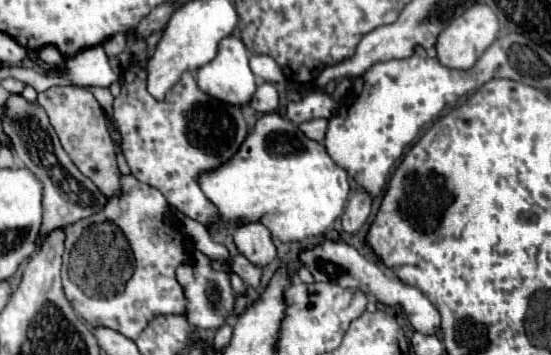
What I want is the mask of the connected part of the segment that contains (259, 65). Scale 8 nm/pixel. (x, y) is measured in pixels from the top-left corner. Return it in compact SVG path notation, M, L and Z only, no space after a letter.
M252 55L250 57L250 67L252 67L254 75L258 75L264 81L270 81L270 83L286 83L286 77L284 77L282 69L268 55Z

